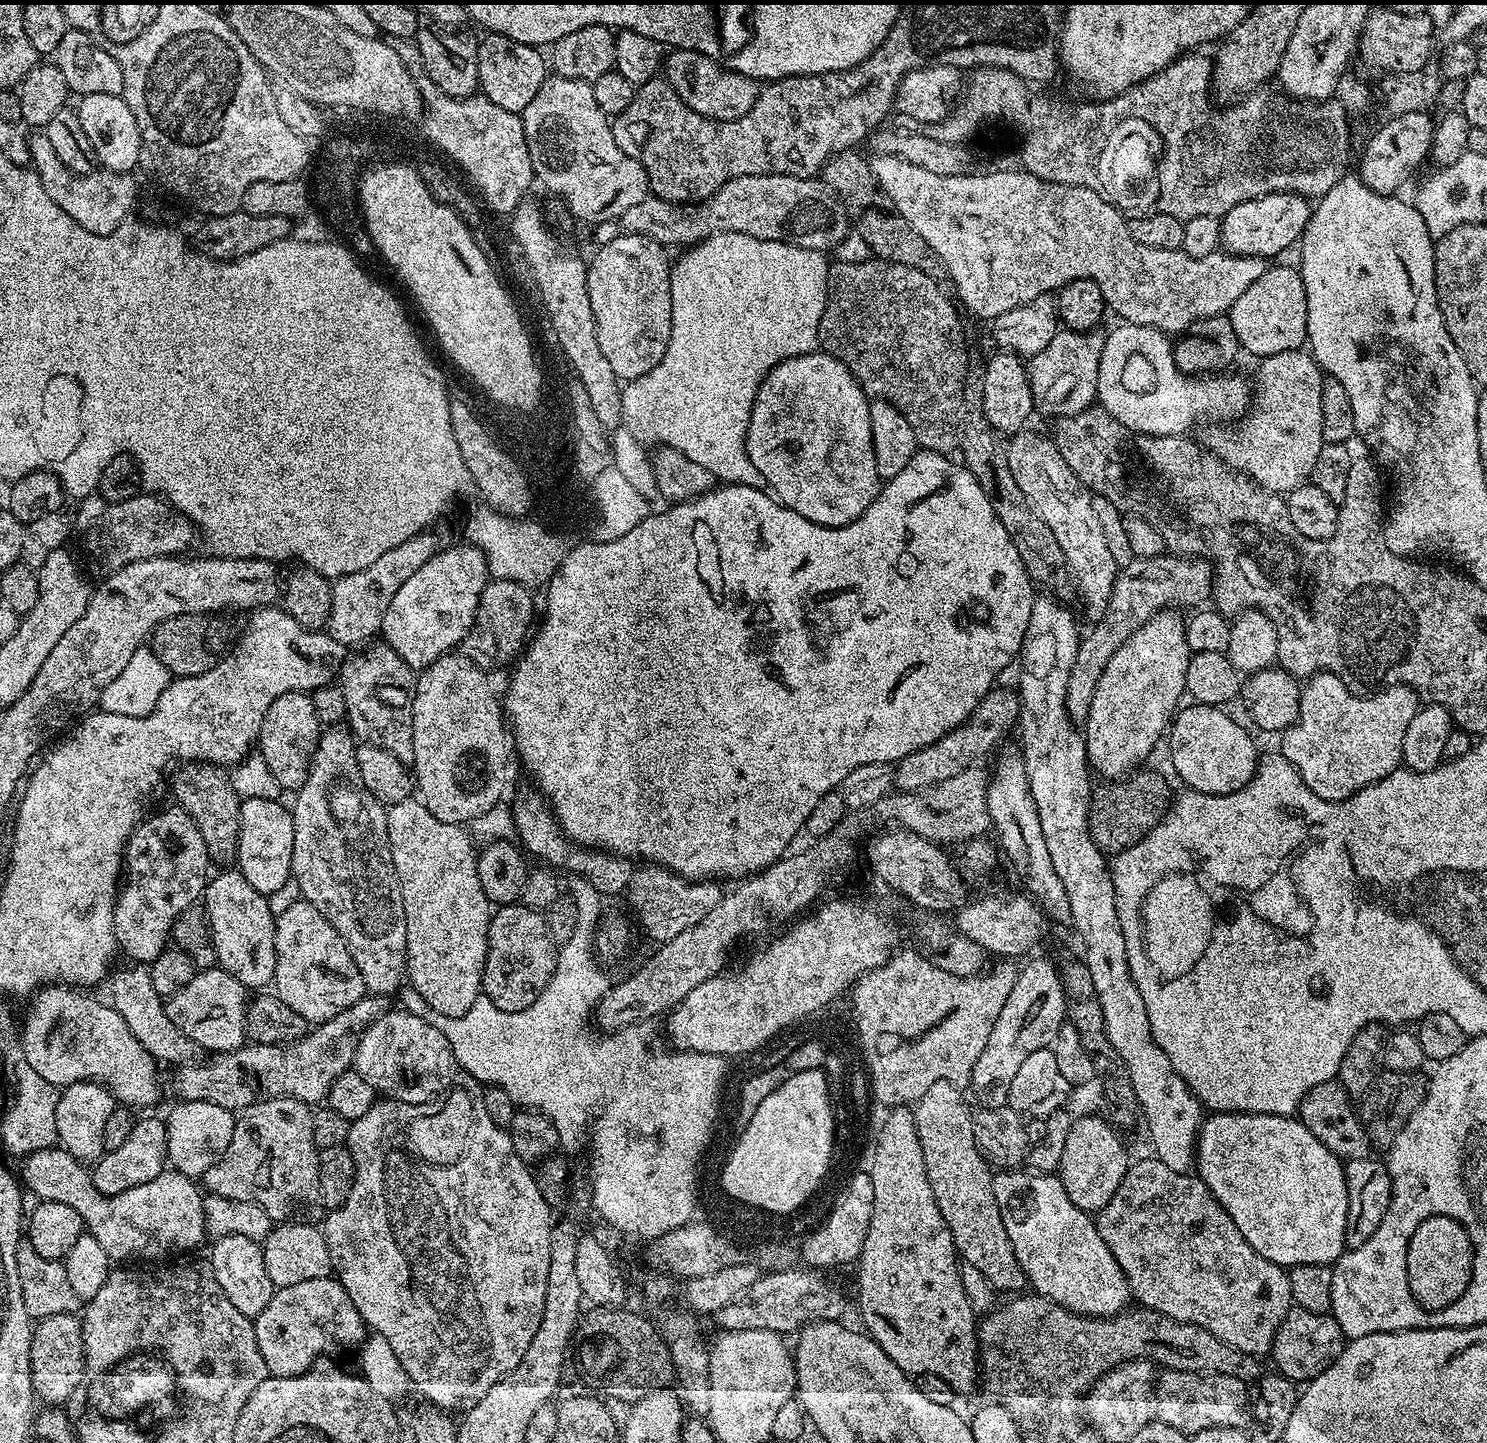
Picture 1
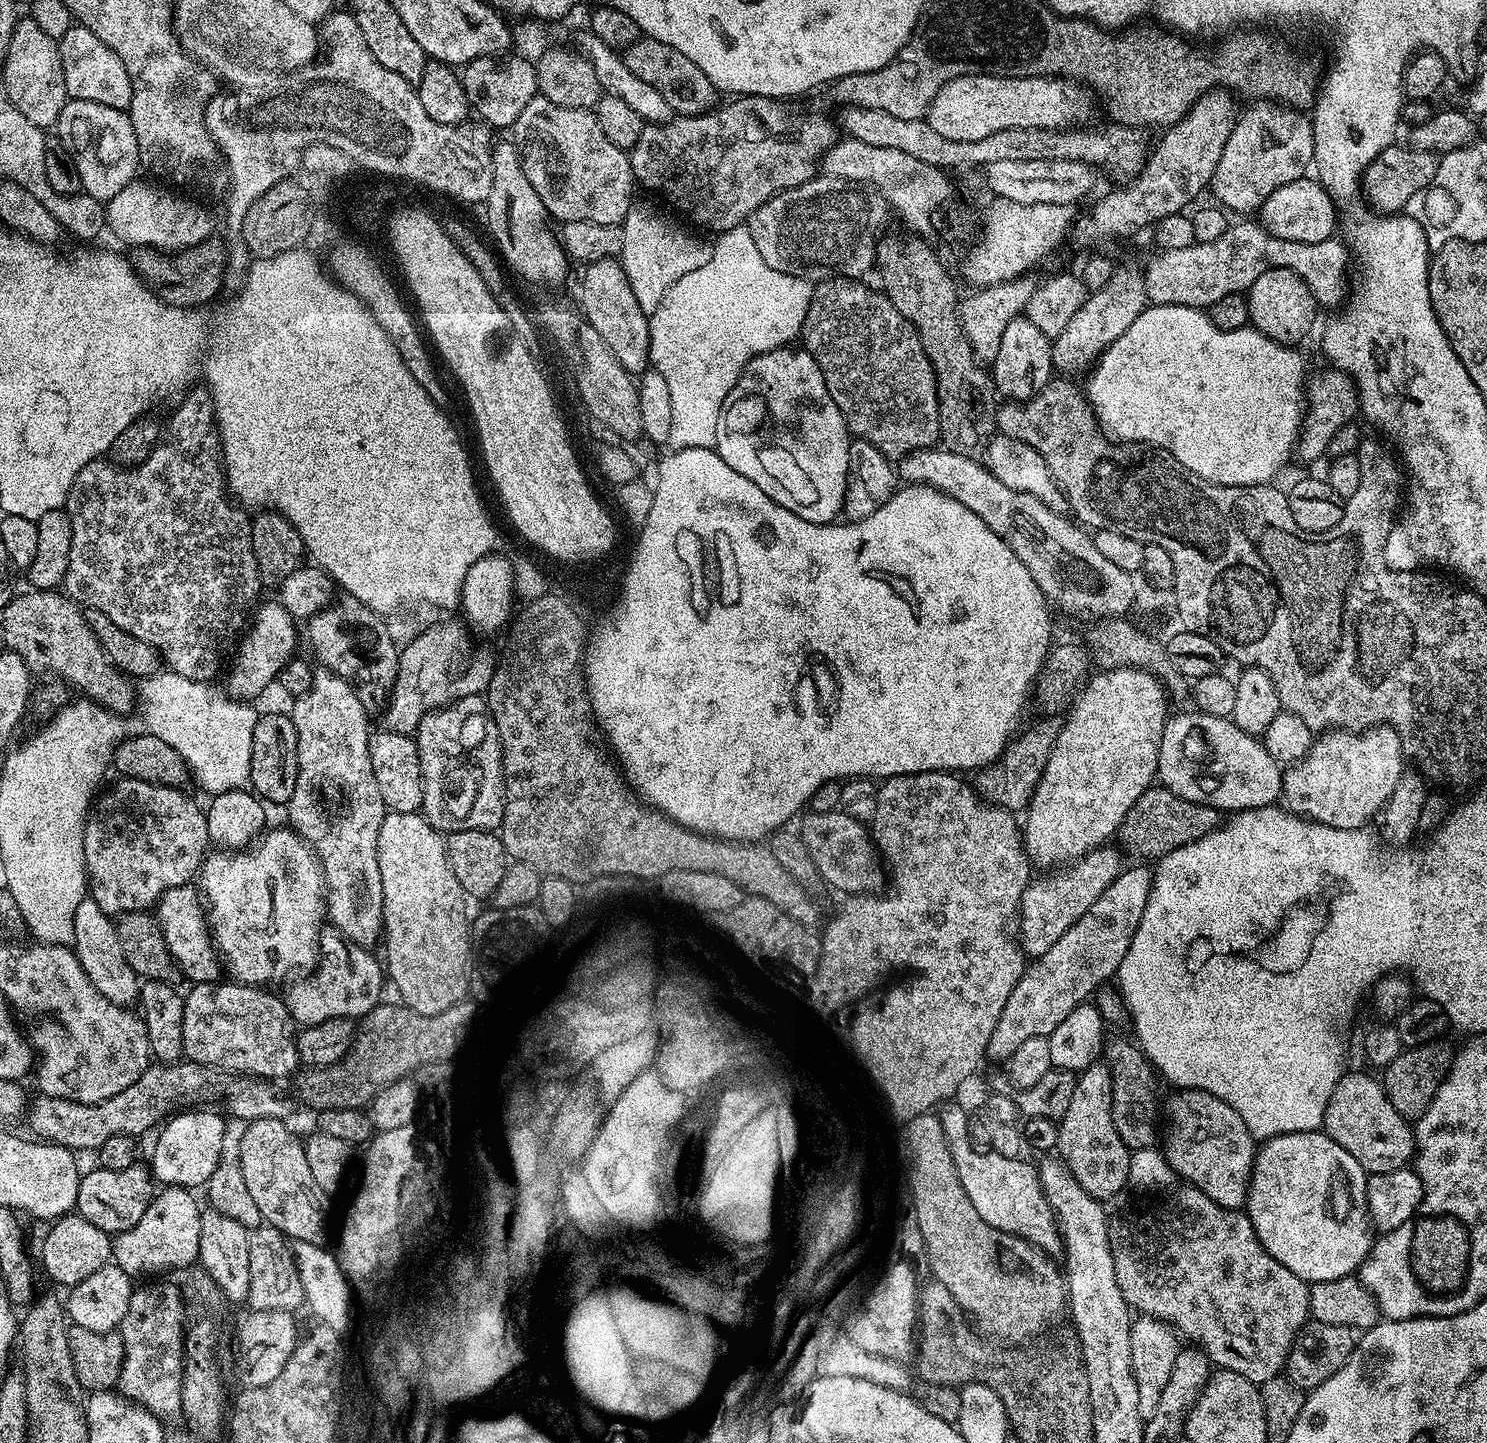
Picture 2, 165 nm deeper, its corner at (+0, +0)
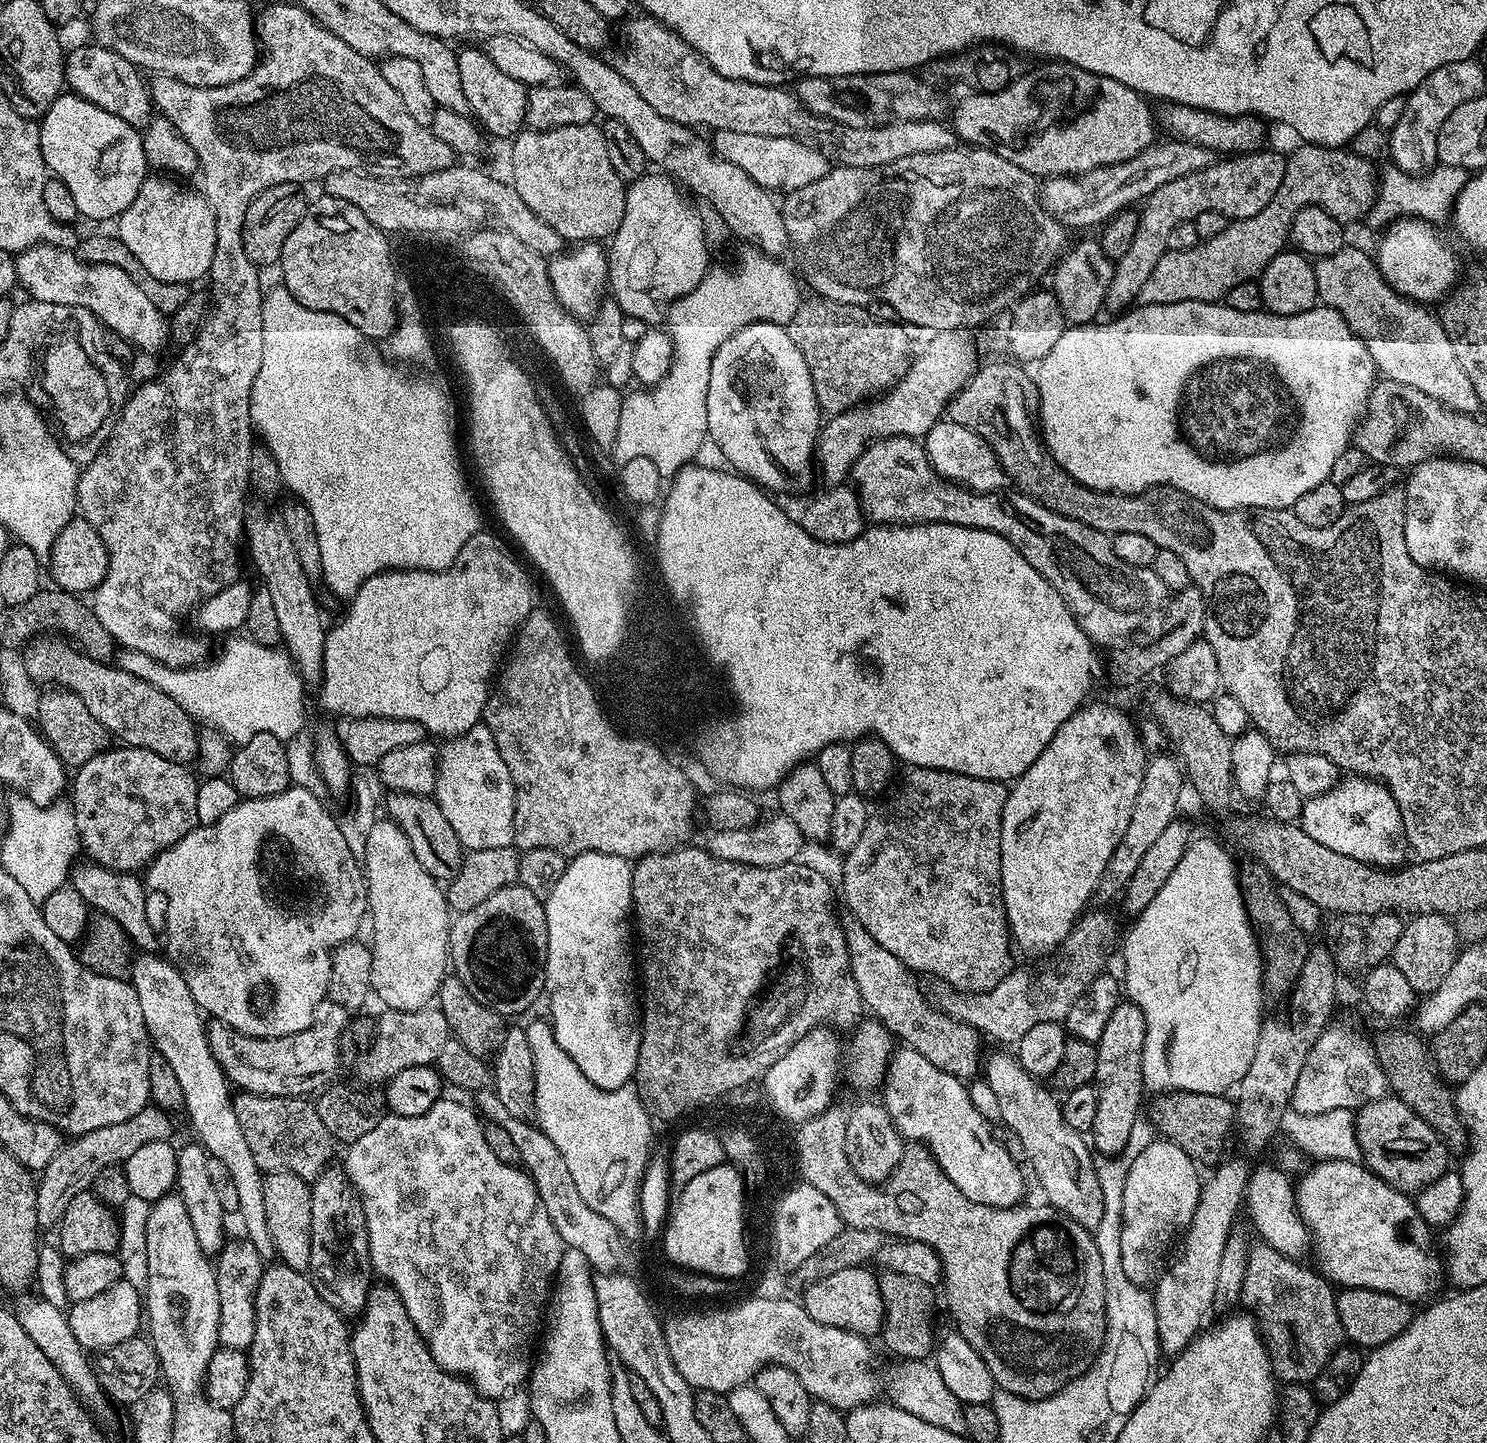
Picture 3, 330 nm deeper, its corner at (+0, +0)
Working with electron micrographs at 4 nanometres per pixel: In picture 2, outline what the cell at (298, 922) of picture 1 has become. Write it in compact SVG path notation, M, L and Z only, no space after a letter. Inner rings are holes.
M325 927L318 937L318 959L308 974L312 976L294 981L288 993L283 993L282 999L289 1017L297 1025L311 1026L339 1016L360 1018L375 1008L381 999L382 968L376 965L372 954L369 949L347 940L337 928Z

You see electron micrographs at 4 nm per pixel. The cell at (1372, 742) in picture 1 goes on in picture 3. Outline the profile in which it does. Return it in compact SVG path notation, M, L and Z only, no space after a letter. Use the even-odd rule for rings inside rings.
M1345 775L1326 794L1305 799L1298 823L1314 842L1322 842L1322 846L1338 850L1338 854L1346 854L1346 858L1383 870L1396 870L1405 863L1406 837L1402 814L1388 785L1379 780Z

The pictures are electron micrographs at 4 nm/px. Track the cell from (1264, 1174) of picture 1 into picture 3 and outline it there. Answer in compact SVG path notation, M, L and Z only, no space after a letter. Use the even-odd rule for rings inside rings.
M1321 1160L1313 1165L1301 1180L1295 1181L1296 1208L1308 1227L1314 1256L1316 1252L1315 1263L1324 1279L1340 1288L1378 1290L1409 1302L1427 1301L1436 1294L1431 1292L1438 1291L1440 1279L1445 1279L1446 1264L1441 1253L1440 1256L1436 1253L1433 1229L1416 1209L1415 1199L1407 1192L1399 1192L1355 1160Z

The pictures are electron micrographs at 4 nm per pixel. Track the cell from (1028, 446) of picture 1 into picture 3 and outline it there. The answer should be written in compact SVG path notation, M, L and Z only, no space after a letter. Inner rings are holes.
M941 418L925 434L922 443L928 461L942 479L950 480L961 488L969 488L971 492L999 492L1005 487L1004 469L1000 467L994 450L974 430L958 426L958 422L953 420Z

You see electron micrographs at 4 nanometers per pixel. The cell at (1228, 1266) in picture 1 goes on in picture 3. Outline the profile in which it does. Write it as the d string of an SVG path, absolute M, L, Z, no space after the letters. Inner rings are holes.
M1256 1242L1251 1245L1249 1250L1248 1265L1246 1266L1245 1280L1243 1287L1242 1300L1243 1303L1248 1303L1251 1311L1254 1313L1259 1326L1260 1335L1264 1337L1264 1342L1268 1346L1268 1357L1272 1360L1272 1371L1277 1379L1277 1381L1283 1382L1284 1384L1303 1384L1307 1385L1309 1382L1315 1380L1318 1373L1324 1369L1325 1366L1330 1362L1330 1358L1337 1350L1345 1343L1346 1337L1344 1334L1344 1327L1342 1322L1338 1318L1338 1306L1336 1305L1336 1294L1337 1289L1333 1287L1329 1281L1325 1280L1323 1275L1315 1267L1307 1268L1307 1263L1292 1260L1289 1256L1283 1256L1274 1250L1268 1244L1263 1242Z

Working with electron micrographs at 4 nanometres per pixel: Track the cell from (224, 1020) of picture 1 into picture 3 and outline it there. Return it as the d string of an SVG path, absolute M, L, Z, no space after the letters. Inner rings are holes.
M325 1002L318 1009L318 1019L306 1030L282 1038L254 1038L212 1020L207 1025L208 1045L224 1071L229 1085L241 1092L253 1092L259 1096L302 1096L316 1094L333 1083L340 1063L340 1035L350 1019L349 1009Z

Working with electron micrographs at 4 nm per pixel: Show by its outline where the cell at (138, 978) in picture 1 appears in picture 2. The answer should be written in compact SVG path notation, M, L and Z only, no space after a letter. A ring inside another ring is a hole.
M90 898L78 902L78 908L74 910L74 951L82 970L86 970L86 978L102 994L104 998L110 998L110 1002L132 1006L137 1003L141 981L136 971L122 958L122 946L118 946L118 934L113 917L107 916Z

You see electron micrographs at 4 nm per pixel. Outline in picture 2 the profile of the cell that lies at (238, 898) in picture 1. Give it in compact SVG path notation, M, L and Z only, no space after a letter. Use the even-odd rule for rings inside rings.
M191 883L166 890L154 905L154 919L181 977L185 976L192 984L211 984L221 979L222 964L202 911L202 896Z

